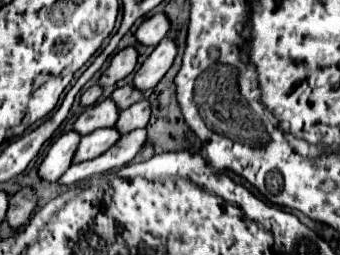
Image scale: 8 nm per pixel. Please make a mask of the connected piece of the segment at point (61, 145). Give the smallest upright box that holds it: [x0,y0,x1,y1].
[40,131,80,181]

